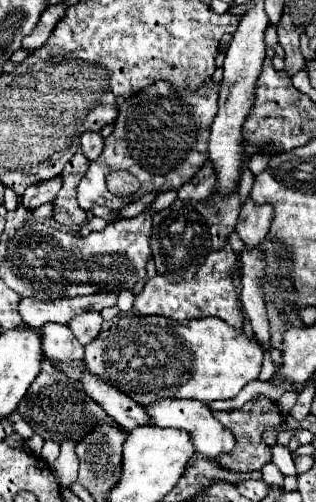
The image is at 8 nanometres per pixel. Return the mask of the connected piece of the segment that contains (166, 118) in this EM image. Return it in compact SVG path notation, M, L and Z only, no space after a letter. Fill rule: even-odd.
M159 81L129 99L119 99L119 117L115 119L115 125L113 125L115 129L105 139L105 149L99 155L99 159L95 159L89 165L89 171L85 173L85 177L79 183L79 189L77 189L79 205L85 211L89 211L95 203L103 205L107 209L121 209L125 203L133 201L131 197L139 199L147 191L169 191L169 189L177 189L183 183L187 183L199 171L199 167L207 161L209 127L211 127L215 111L217 111L217 93L219 93L219 85L213 81L207 81L199 91L175 91L169 83ZM117 169L129 171L139 179L141 189L137 193L133 193L131 197L123 199L123 197L109 193L109 189L105 185L105 177Z

